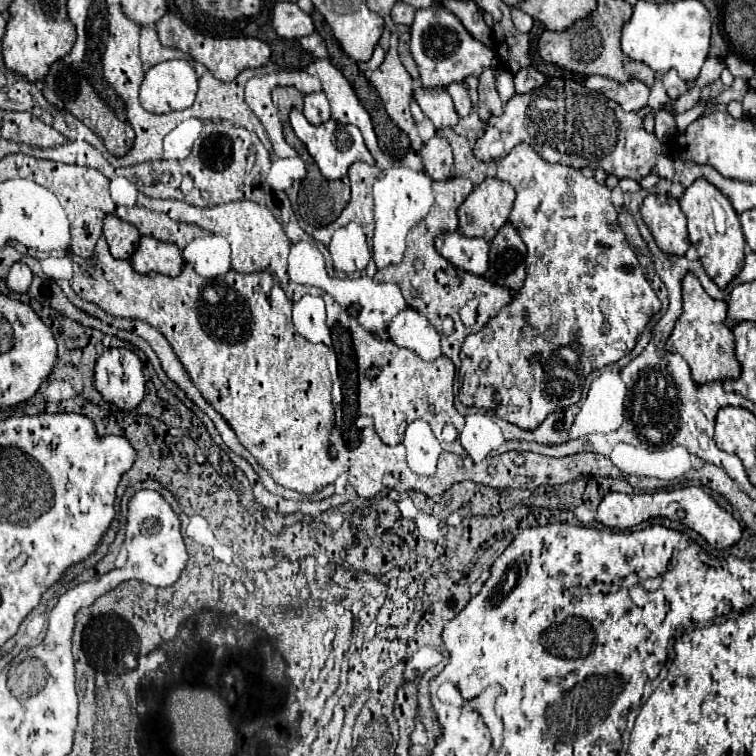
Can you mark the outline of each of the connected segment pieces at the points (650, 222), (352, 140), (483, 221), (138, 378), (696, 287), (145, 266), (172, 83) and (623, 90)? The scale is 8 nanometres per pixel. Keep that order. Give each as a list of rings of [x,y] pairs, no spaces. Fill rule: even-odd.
[[[668,193],[648,195],[640,207],[640,213],[664,253],[684,255],[688,251],[690,239],[686,231],[686,215],[674,197]]]
[[[296,109],[290,111],[290,123],[292,123],[292,129],[298,135],[298,139],[308,147],[308,151],[314,157],[320,173],[326,179],[342,179],[348,173],[348,167],[352,163],[356,163],[356,161],[374,163],[370,151],[364,145],[362,133],[360,133],[360,129],[356,125],[342,125],[342,123],[338,123],[334,119],[328,119],[326,123],[320,123],[320,125],[312,125],[302,115],[302,111],[296,111]]]
[[[484,179],[458,207],[458,225],[462,235],[492,241],[498,229],[508,221],[514,197],[516,193],[510,183]]]
[[[108,349],[96,361],[96,389],[102,397],[122,411],[140,405],[146,389],[140,357],[130,349]]]
[[[686,273],[682,277],[682,297],[684,297],[682,315],[678,317],[664,347],[670,353],[680,353],[686,359],[696,383],[738,379],[740,377],[740,363],[734,355],[734,335],[724,325],[726,301],[712,299],[702,289],[702,285],[694,273]]]
[[[142,237],[130,261],[138,273],[164,273],[172,277],[184,267],[182,251],[174,243],[158,241],[154,237]]]
[[[172,59],[150,67],[140,85],[140,103],[150,113],[182,111],[194,103],[198,77],[192,63]]]
[[[594,75],[594,77],[584,77],[582,85],[586,85],[592,91],[604,93],[606,97],[616,101],[626,111],[640,111],[642,107],[646,107],[648,95],[650,95],[650,89],[638,79],[620,83],[620,81],[608,79],[608,77]]]

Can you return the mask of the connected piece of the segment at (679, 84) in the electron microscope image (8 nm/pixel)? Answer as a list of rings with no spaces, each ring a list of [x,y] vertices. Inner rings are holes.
[[[670,69],[666,75],[662,75],[662,83],[664,83],[664,89],[670,99],[676,99],[688,91],[686,81],[682,81],[674,69]]]

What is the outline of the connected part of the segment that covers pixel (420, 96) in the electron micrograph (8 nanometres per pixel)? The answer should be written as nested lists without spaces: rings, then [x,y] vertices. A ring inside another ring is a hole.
[[[418,87],[414,91],[414,99],[418,101],[420,109],[424,111],[424,115],[434,123],[436,129],[446,129],[446,127],[456,127],[460,115],[454,109],[454,103],[448,95],[446,89],[424,89]]]

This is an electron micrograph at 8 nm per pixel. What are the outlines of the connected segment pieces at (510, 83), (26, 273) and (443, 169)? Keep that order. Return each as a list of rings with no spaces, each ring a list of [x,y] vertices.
[[[510,71],[496,73],[496,87],[502,101],[510,101],[514,97],[514,75]]]
[[[14,263],[8,271],[8,277],[6,277],[6,285],[16,291],[16,293],[26,293],[28,287],[32,283],[32,271],[26,263]]]
[[[432,137],[424,147],[422,147],[422,163],[424,171],[434,179],[434,181],[444,181],[452,177],[452,149],[450,143],[444,137]]]

